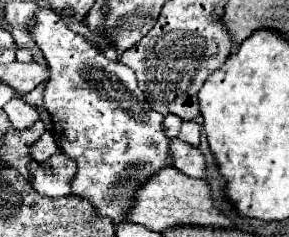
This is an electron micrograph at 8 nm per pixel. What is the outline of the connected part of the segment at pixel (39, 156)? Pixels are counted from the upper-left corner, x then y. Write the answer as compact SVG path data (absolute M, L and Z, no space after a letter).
M43 133L41 135L41 141L39 141L39 145L31 145L31 153L33 153L33 157L39 161L39 163L43 163L43 161L47 161L55 151L57 151L57 147L49 147L51 145L51 135L49 133Z

